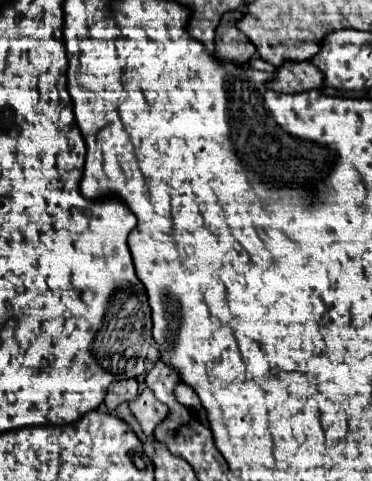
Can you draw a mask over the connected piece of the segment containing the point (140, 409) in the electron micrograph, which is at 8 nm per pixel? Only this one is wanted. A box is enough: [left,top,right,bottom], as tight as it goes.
[130,388,166,436]

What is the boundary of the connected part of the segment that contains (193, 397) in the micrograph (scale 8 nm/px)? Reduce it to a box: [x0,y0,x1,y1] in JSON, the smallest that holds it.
[176,384,202,412]

